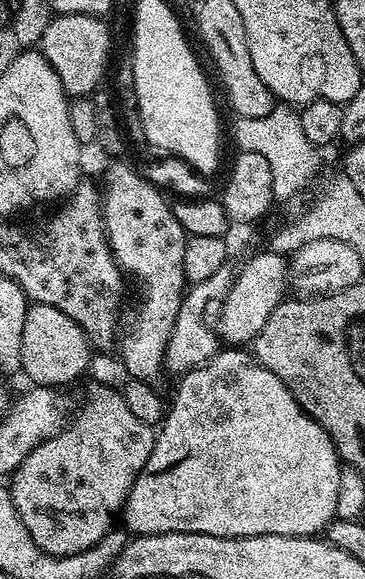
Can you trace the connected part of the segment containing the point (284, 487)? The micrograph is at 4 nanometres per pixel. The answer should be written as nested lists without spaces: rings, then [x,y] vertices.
[[[225,347],[204,365],[190,369],[178,381],[181,382],[178,383],[177,390],[173,393],[173,402],[171,400],[168,402],[167,412],[153,438],[151,455],[143,471],[139,471],[125,500],[123,521],[125,517],[125,525],[130,529],[130,534],[142,537],[183,531],[220,537],[254,537],[255,535],[311,537],[328,530],[330,521],[337,516],[335,506],[338,502],[339,475],[343,465],[327,431],[323,431],[323,427],[319,427],[315,419],[311,419],[302,411],[297,400],[291,395],[291,391],[287,391],[283,379],[279,379],[279,375],[275,375],[267,367],[260,365],[252,352],[241,347]]]

